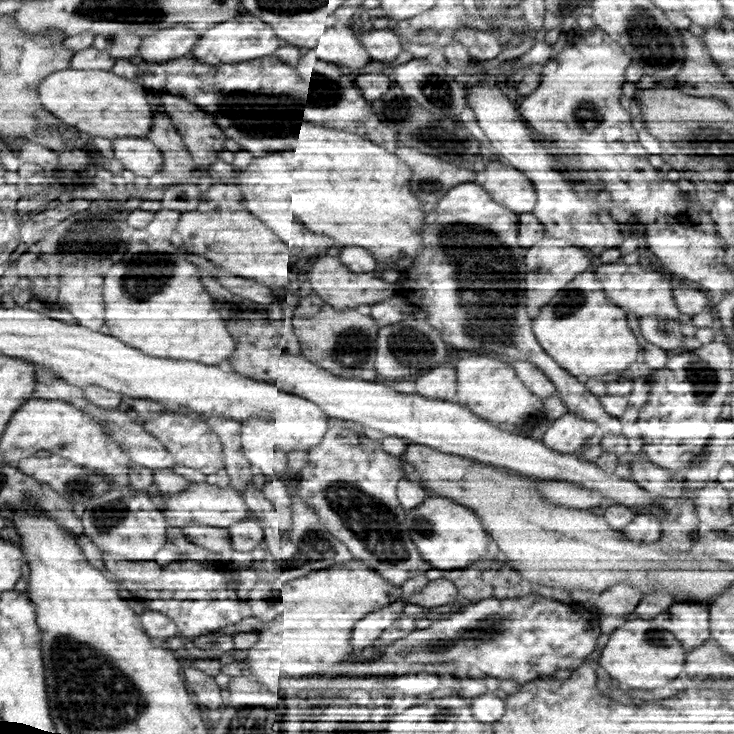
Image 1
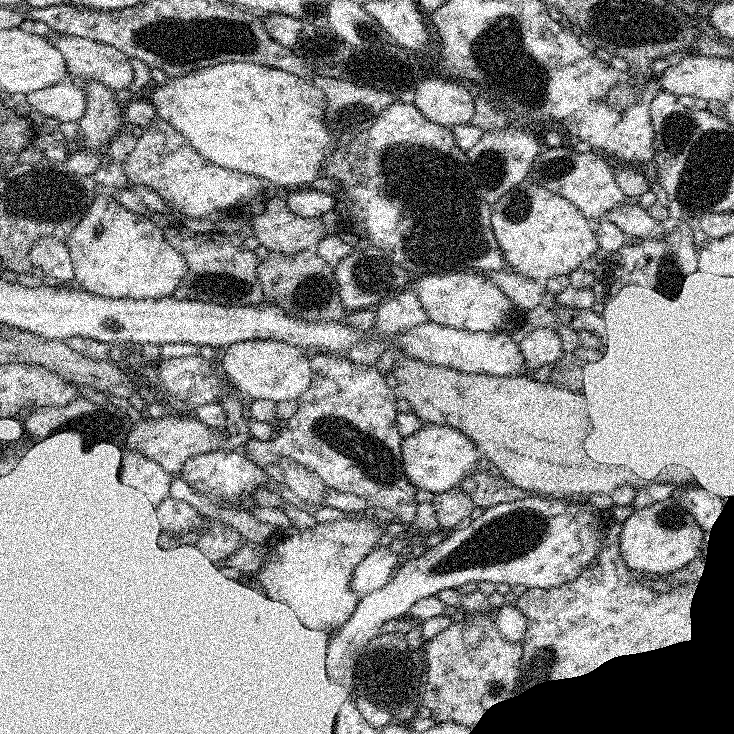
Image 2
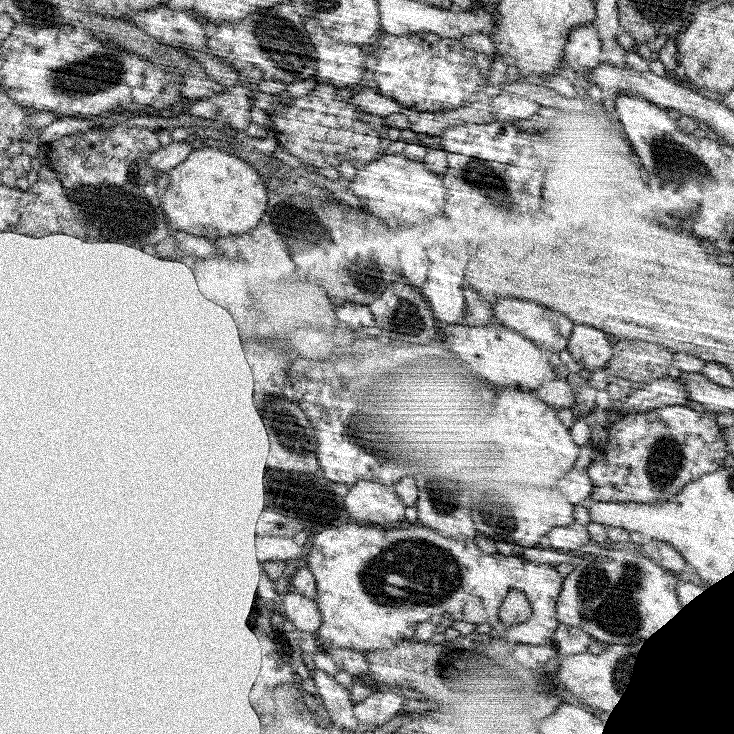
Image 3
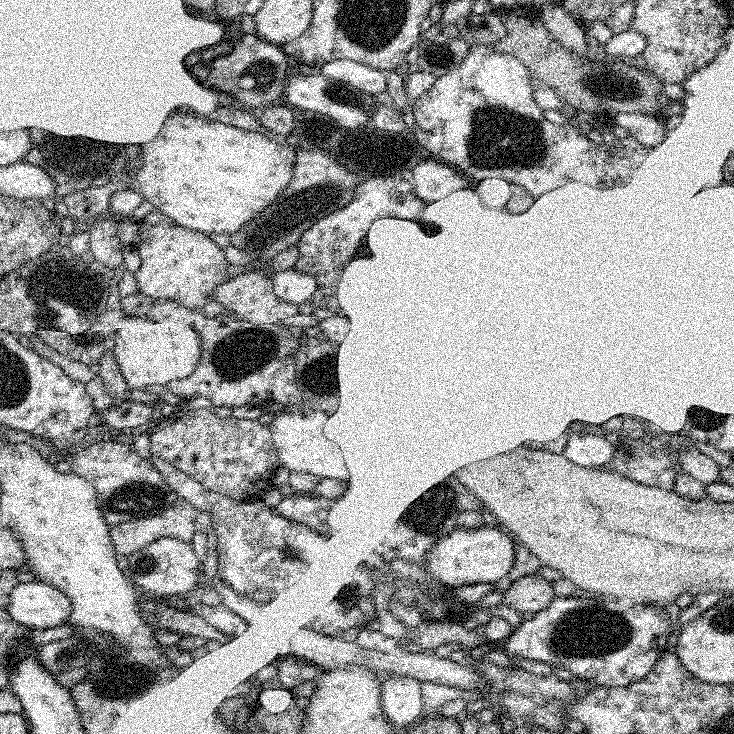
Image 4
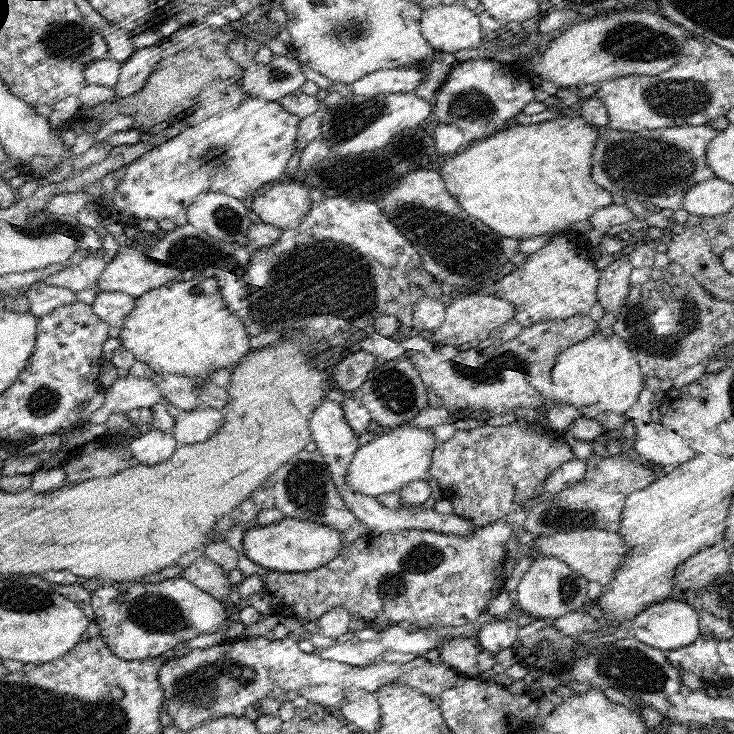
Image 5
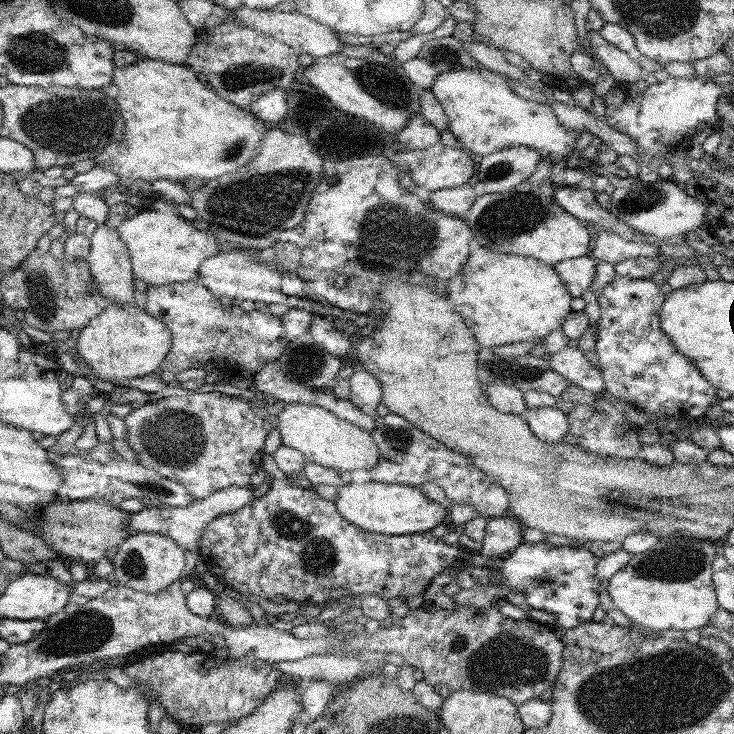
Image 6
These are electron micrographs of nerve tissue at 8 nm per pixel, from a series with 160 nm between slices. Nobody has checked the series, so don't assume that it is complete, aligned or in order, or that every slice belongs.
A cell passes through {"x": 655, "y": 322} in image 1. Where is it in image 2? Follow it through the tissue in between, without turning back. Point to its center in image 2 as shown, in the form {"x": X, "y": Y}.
{"x": 634, "y": 221}

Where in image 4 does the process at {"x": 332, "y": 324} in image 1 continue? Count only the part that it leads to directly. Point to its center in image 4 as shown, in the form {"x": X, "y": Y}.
{"x": 331, "y": 376}

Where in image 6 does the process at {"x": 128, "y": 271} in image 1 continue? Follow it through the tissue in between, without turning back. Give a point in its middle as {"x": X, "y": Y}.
{"x": 125, "y": 342}

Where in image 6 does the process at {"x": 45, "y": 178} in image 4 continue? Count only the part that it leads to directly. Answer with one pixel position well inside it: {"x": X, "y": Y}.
{"x": 2, "y": 154}

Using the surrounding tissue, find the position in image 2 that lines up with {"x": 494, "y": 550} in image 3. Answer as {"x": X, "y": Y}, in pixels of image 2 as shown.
{"x": 567, "y": 135}

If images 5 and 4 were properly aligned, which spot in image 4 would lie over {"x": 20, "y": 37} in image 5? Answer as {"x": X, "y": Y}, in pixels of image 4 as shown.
{"x": 691, "y": 15}

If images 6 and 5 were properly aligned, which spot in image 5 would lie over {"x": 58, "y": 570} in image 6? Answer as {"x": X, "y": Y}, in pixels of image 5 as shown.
{"x": 642, "y": 603}

